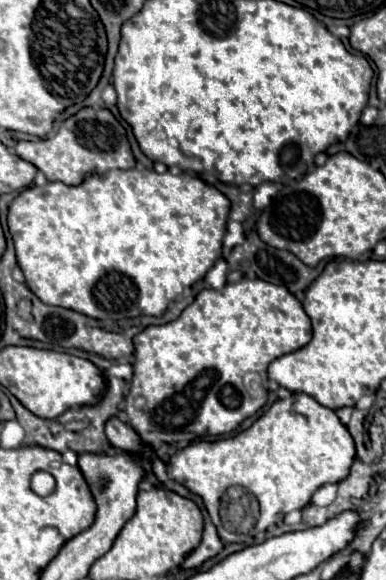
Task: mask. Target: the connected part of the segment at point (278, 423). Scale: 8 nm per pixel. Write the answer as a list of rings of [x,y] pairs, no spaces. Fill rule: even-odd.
[[[295,392],[285,400],[277,400],[253,422],[251,428],[233,438],[193,442],[185,446],[169,458],[169,474],[203,498],[211,522],[217,526],[223,542],[241,542],[241,536],[225,532],[219,520],[219,498],[229,486],[245,486],[257,496],[261,514],[255,532],[261,532],[281,522],[287,512],[305,508],[319,486],[343,480],[349,474],[353,460],[353,438],[339,422],[337,414],[321,406],[315,398]]]

